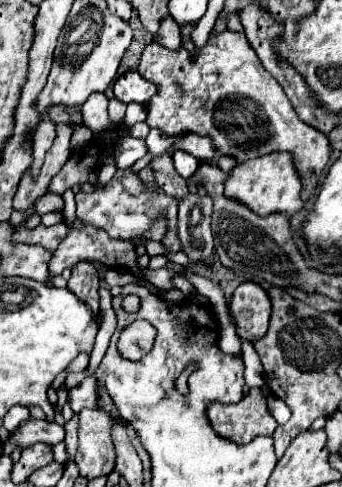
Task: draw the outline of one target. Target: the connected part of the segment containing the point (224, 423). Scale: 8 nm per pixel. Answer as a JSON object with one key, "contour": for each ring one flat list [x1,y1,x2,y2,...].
{"contour":[[258,387,238,403,214,403,208,407,208,419,220,437,234,443,250,443,256,435,272,435,278,427]]}

